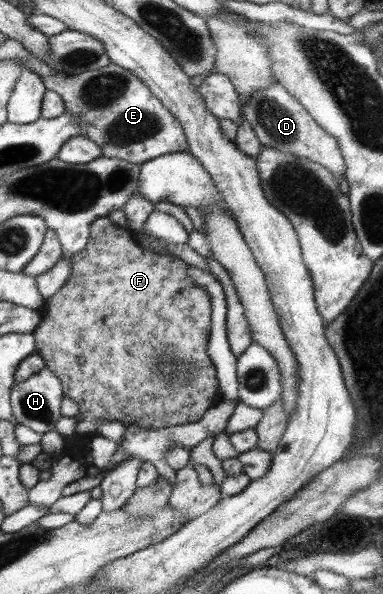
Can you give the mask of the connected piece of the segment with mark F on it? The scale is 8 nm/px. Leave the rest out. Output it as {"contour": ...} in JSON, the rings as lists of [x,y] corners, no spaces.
{"contour":[[[108,217],[96,218],[89,225],[89,236],[86,246],[79,250],[78,254],[69,259],[69,276],[65,278],[63,286],[44,301],[40,312],[39,324],[33,329],[35,350],[53,374],[60,380],[62,394],[77,403],[79,422],[75,424],[75,436],[73,440],[67,441],[65,438],[64,448],[69,450],[69,454],[77,459],[87,456],[84,442],[97,435],[97,425],[99,421],[119,421],[123,428],[163,428],[175,425],[192,423],[201,418],[208,408],[221,402],[218,394],[218,383],[216,378],[215,366],[207,356],[207,339],[209,339],[210,316],[211,316],[211,297],[203,287],[199,287],[191,281],[187,275],[185,264],[178,264],[172,256],[158,256],[142,248],[135,240],[135,235],[128,229],[121,228],[111,222]]]}

